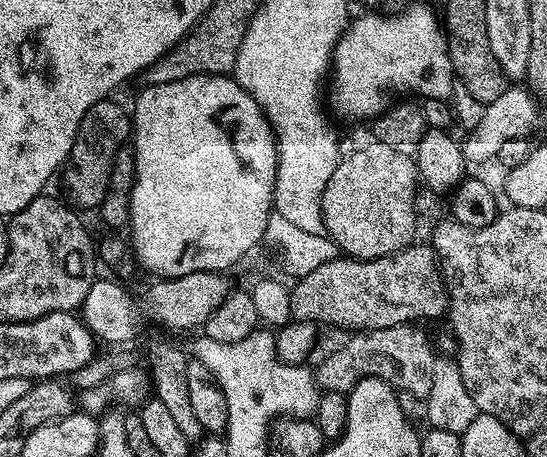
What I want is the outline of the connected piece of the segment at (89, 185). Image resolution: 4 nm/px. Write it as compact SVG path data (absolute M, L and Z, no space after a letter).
M115 98L97 102L85 114L85 118L79 124L77 138L67 155L67 163L61 169L63 188L68 196L66 199L76 209L98 209L100 202L105 198L105 190L109 190L109 174L113 174L113 162L119 149L132 139L131 124L133 125L133 120L128 109L126 112Z

